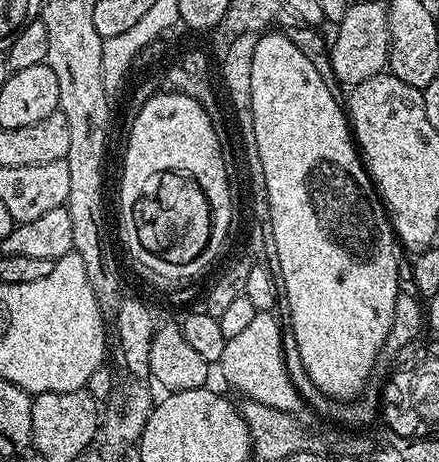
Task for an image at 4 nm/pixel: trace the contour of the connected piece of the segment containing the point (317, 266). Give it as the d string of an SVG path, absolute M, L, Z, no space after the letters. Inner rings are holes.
M266 32L258 38L256 48L252 52L252 96L250 97L250 111L252 112L252 124L256 132L256 147L260 154L260 165L263 168L266 192L264 206L270 210L268 225L272 232L272 240L276 244L277 273L280 275L280 290L284 295L285 309L290 312L292 332L296 336L296 348L300 352L300 364L304 364L304 372L331 400L353 400L366 388L371 381L370 374L378 362L378 353L386 342L388 332L392 328L392 312L396 308L396 296L400 292L398 286L398 250L400 243L394 226L390 222L390 216L378 197L374 183L370 175L366 173L365 165L360 157L360 151L352 137L352 127L348 121L347 111L334 99L335 91L320 76L318 64L313 58L304 56L296 44L292 44L289 33L274 34Z

